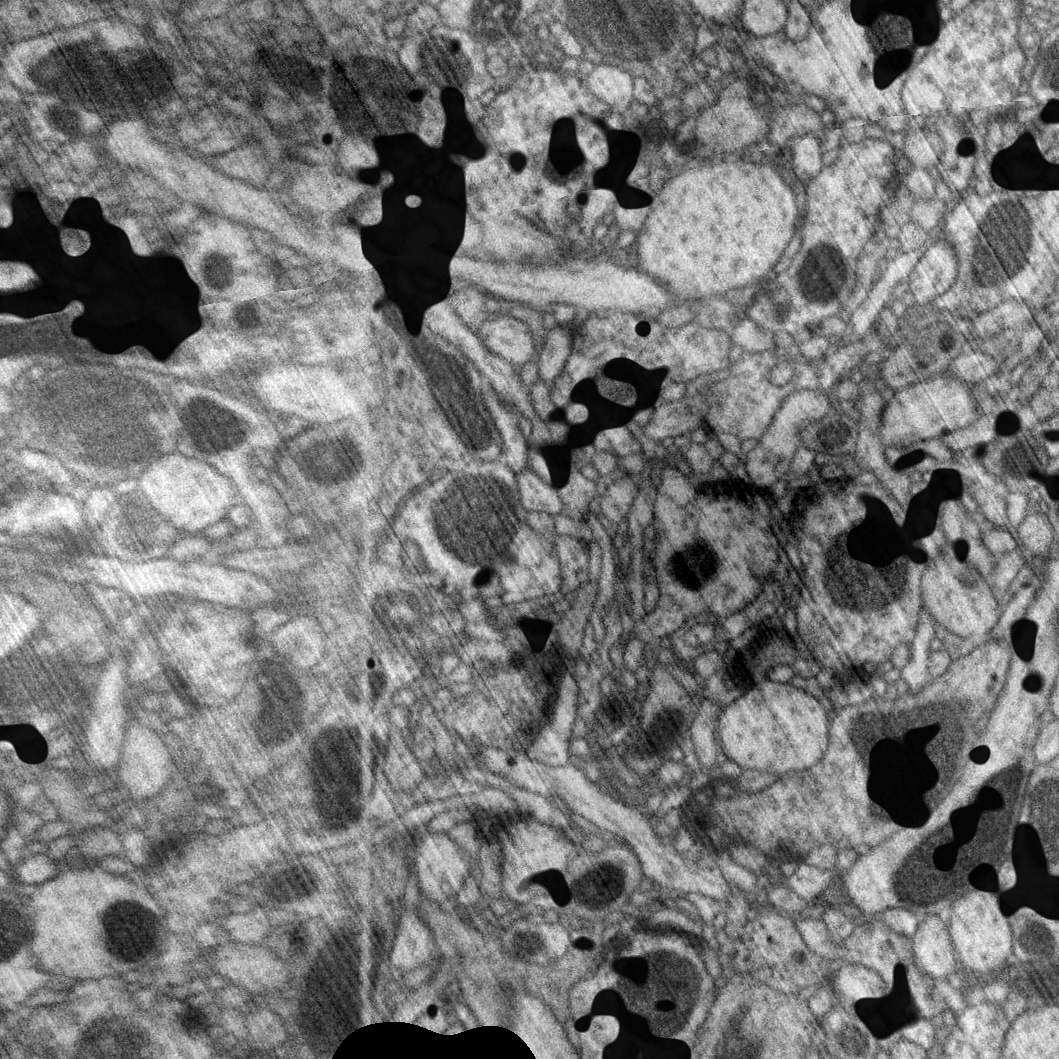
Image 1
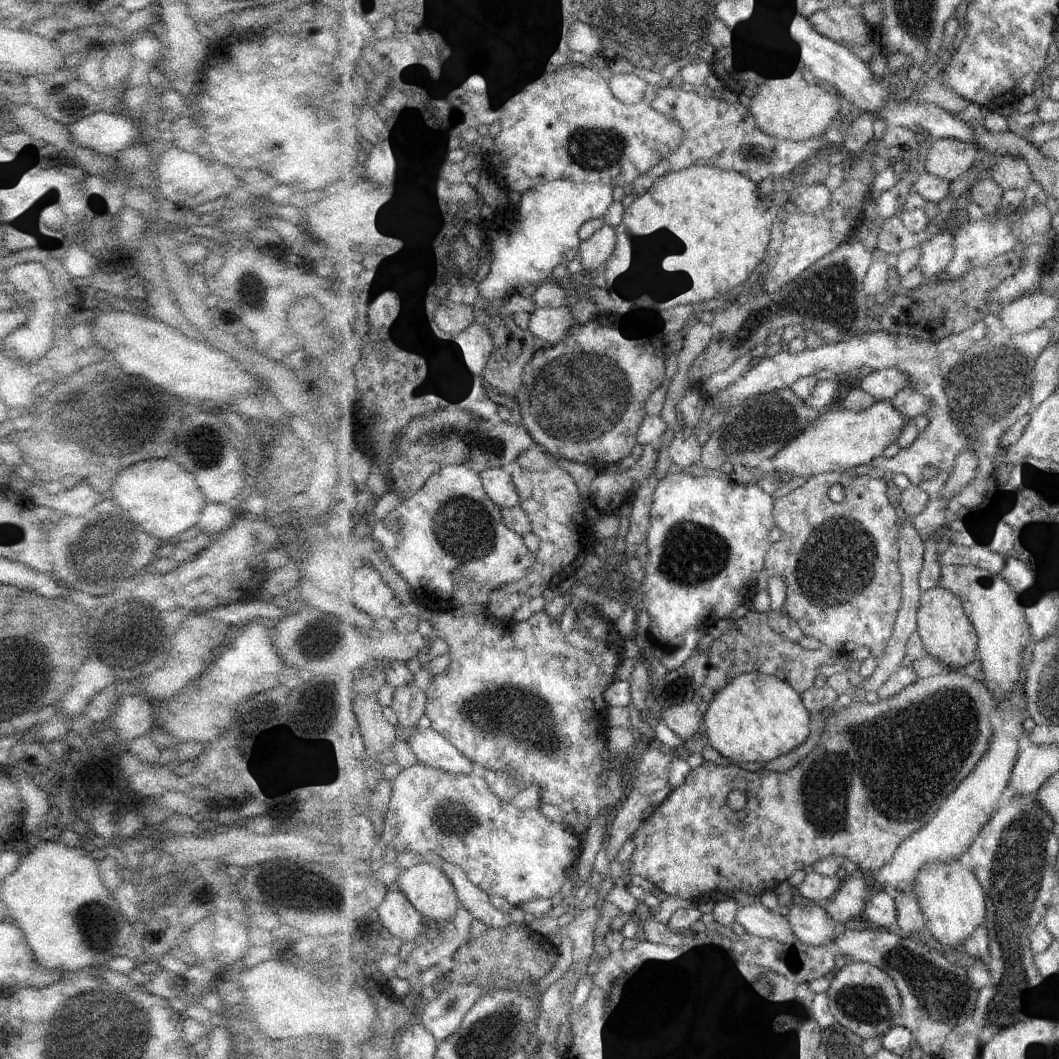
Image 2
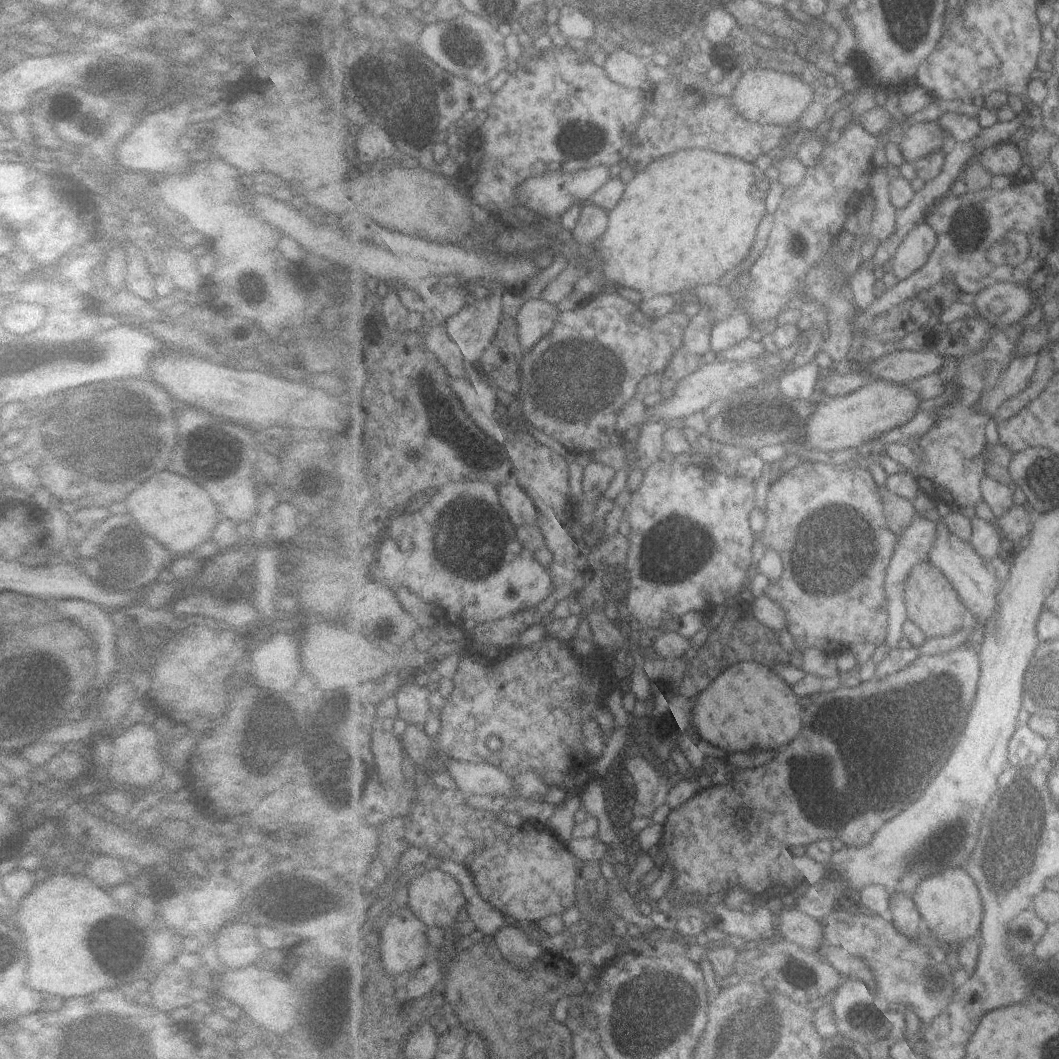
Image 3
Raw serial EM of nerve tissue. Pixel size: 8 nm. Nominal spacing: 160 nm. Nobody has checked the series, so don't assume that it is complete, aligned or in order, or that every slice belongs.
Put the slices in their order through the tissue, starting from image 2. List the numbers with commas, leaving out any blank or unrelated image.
2, 3, 1

